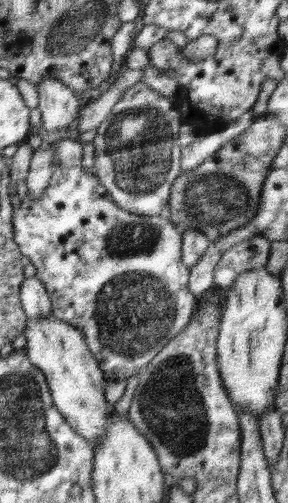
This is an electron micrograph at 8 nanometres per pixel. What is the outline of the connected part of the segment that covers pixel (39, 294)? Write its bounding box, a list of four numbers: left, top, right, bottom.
[19,277,52,318]

